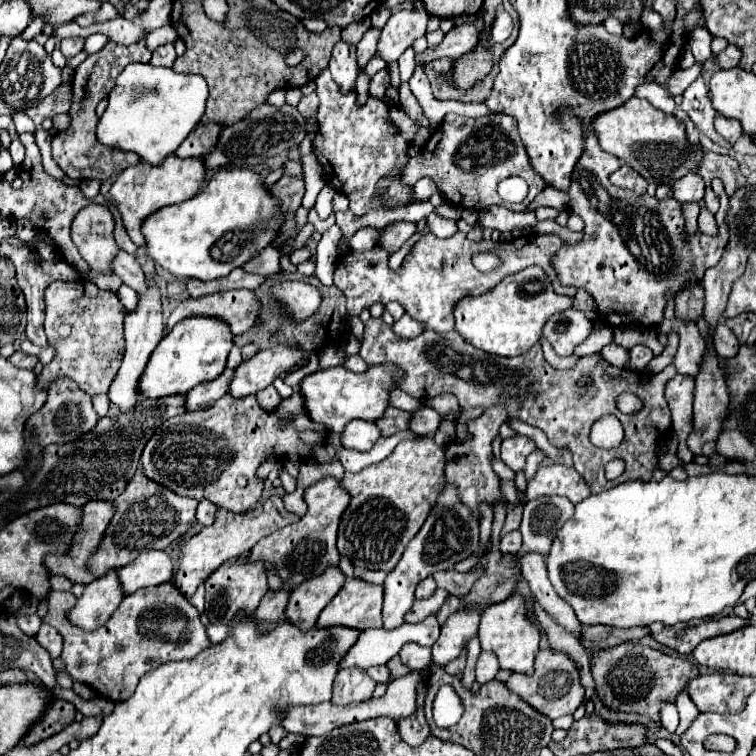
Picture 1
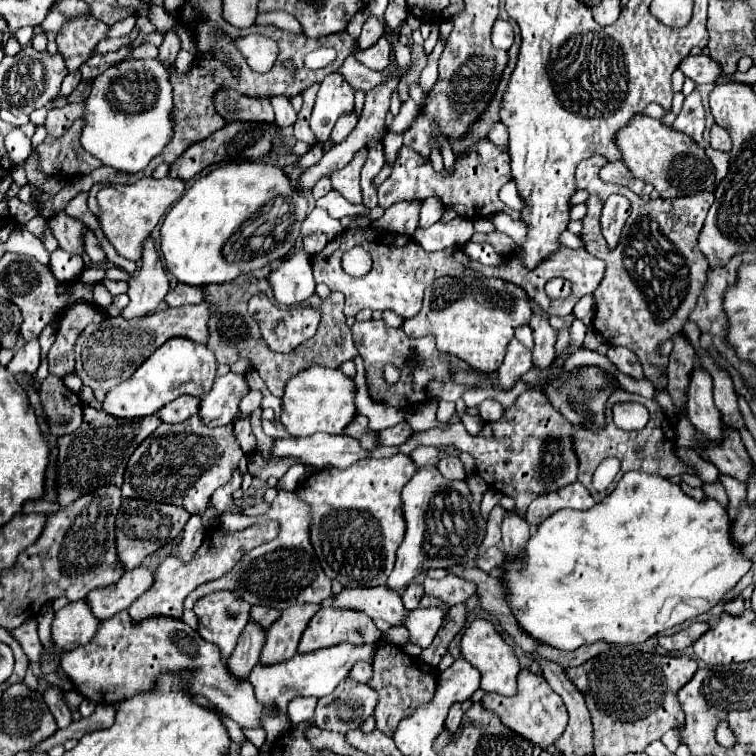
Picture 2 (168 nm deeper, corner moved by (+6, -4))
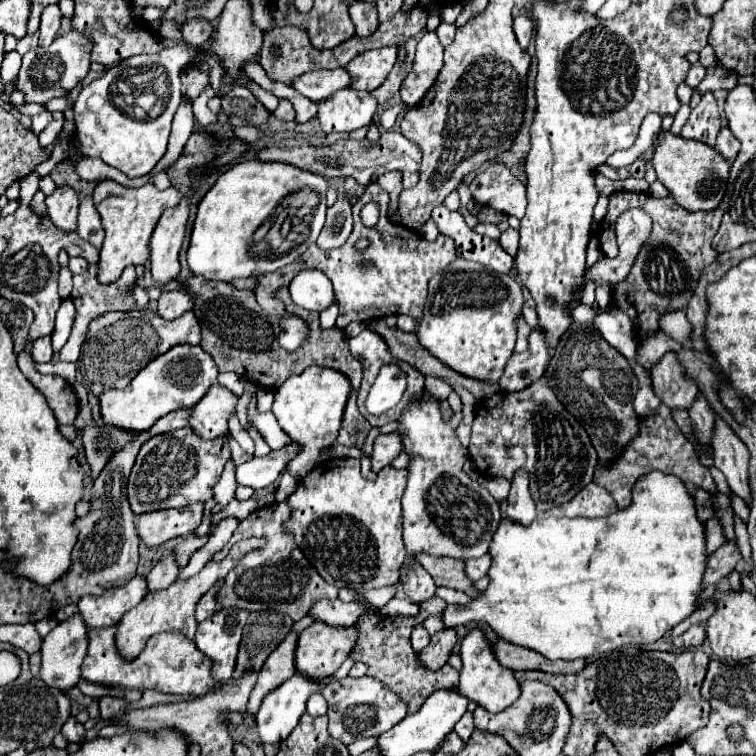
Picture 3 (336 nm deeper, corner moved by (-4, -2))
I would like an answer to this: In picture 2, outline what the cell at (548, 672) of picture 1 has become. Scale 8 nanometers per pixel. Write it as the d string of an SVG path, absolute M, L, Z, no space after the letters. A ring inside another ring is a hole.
M525 669L517 677L517 693L513 697L501 697L497 693L487 693L481 699L481 705L485 709L493 711L495 715L499 715L501 723L507 729L511 729L515 735L527 739L533 747L541 747L541 751L547 751L547 747L553 745L563 735L563 731L567 727L567 719L569 719L561 697L557 697L557 693L553 693L549 683L541 675L533 675Z

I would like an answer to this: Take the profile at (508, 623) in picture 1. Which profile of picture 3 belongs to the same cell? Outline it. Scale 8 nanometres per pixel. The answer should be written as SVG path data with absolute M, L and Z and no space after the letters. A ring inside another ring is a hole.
M475 627L471 629L463 643L461 643L461 659L463 659L463 669L461 669L461 681L459 681L459 691L469 699L475 701L479 705L483 705L485 709L489 709L491 713L495 711L503 711L505 707L509 707L513 701L517 701L519 697L519 683L515 679L515 673L509 667L503 667L497 659L495 653L491 651L491 641L487 639L487 635L483 633L483 629Z

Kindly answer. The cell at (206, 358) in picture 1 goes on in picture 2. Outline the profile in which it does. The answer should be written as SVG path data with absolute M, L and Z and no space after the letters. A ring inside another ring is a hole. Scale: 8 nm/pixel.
M173 337L163 343L125 383L107 391L101 409L113 417L139 419L157 413L163 405L177 399L179 395L205 395L215 381L217 361L205 345L195 345L189 339Z

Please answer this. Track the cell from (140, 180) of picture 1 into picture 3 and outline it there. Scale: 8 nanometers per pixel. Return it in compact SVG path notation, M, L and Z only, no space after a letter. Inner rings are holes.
M109 179L97 183L93 201L101 215L103 229L105 229L105 241L99 251L101 255L99 257L99 281L101 283L111 283L119 277L119 273L127 265L143 265L149 259L147 243L151 237L151 231L155 229L163 211L177 207L181 197L183 197L181 191L177 191L175 187L159 191L155 185L143 185L139 189L129 189Z

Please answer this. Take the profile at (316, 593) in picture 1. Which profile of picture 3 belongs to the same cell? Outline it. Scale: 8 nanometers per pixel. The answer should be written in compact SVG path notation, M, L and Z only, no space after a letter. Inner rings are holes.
M291 631L291 635L287 635L287 639L283 639L283 643L279 643L279 647L263 663L263 667L259 671L257 685L255 685L255 689L251 691L251 697L249 697L249 705L247 705L249 715L255 715L265 693L273 691L277 685L281 685L285 679L289 679L295 673L295 643L297 643L297 637L299 637L299 633Z

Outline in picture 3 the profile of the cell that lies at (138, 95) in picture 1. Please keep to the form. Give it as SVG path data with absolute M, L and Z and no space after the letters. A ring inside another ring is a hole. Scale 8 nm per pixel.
M185 45L161 49L153 55L135 55L83 87L73 105L79 151L101 157L131 179L147 175L167 149L171 121L183 99L181 69L193 57L195 51Z

